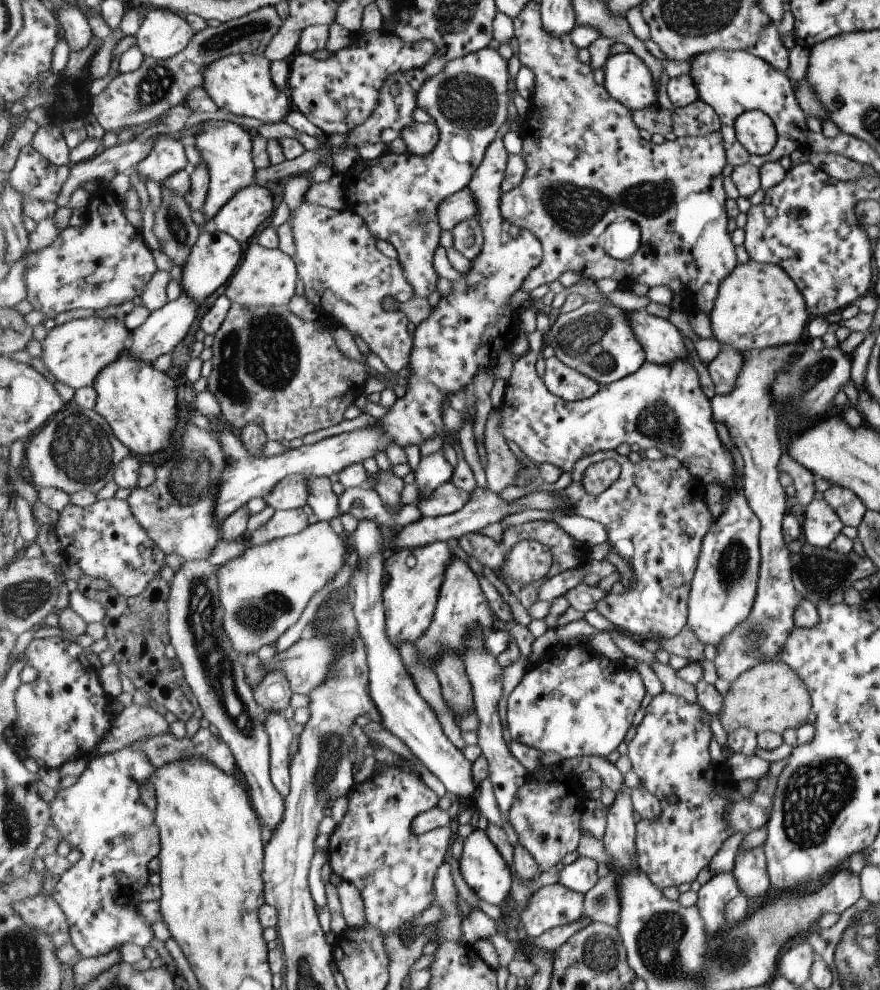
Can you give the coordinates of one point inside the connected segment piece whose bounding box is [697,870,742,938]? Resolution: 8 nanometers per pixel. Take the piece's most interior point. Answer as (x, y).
(713, 897)

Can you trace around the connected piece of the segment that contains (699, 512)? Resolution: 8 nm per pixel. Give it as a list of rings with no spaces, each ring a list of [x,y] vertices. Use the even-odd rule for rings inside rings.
[[[601,451],[582,458],[573,467],[571,482],[558,492],[558,496],[570,507],[565,514],[579,514],[605,525],[609,531],[609,542],[617,554],[627,560],[633,568],[635,579],[631,579],[628,590],[608,593],[596,609],[614,626],[629,632],[638,641],[647,639],[675,638],[688,624],[689,601],[692,593],[692,582],[699,568],[700,554],[704,538],[715,524],[714,518],[705,504],[705,487],[700,479],[690,473],[677,457],[663,456],[658,461],[644,458],[633,463],[627,456],[616,451]],[[615,459],[622,466],[619,480],[616,480],[605,492],[591,494],[582,483],[586,470],[595,463]]]

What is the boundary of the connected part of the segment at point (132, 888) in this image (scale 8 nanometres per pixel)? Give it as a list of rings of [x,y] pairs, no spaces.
[[[125,746],[125,748],[115,750],[115,752],[111,752],[111,754],[89,759],[88,767],[77,779],[76,783],[70,787],[58,790],[55,799],[49,803],[52,808],[52,824],[60,832],[61,840],[65,840],[65,842],[68,842],[73,849],[81,851],[82,854],[81,860],[77,864],[71,865],[60,876],[60,879],[53,885],[53,889],[50,890],[50,895],[53,898],[56,898],[56,901],[60,903],[65,914],[68,916],[71,938],[84,958],[97,958],[109,954],[113,952],[113,950],[123,946],[126,942],[131,942],[131,944],[134,943],[145,948],[145,946],[149,946],[149,942],[151,942],[151,938],[153,938],[153,923],[150,923],[148,919],[144,917],[145,914],[142,913],[139,906],[120,906],[117,904],[117,898],[121,898],[121,896],[129,896],[138,890],[141,890],[143,886],[149,884],[149,862],[151,862],[153,858],[157,858],[157,856],[159,857],[161,852],[160,827],[158,827],[156,823],[156,813],[151,812],[151,810],[141,802],[141,792],[139,792],[139,784],[137,784],[139,780],[149,780],[153,771],[156,769],[152,765],[152,762],[149,762],[147,755],[148,754],[145,751],[134,749],[131,746]]]

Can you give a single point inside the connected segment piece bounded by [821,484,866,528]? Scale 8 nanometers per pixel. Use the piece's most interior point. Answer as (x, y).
(849, 509)

